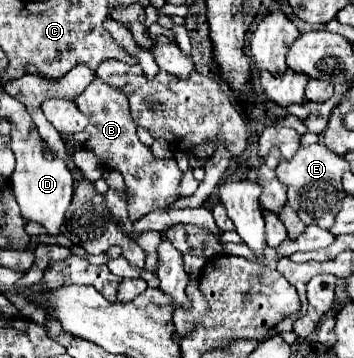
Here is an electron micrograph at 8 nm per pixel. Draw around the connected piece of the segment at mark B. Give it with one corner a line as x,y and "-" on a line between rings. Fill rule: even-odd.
98,76
92,80
92,84
76,98
76,106
82,114
88,116
88,126
86,130
72,134
72,138
68,138
64,144
66,148
74,146
76,148
84,148
84,150
92,150
96,154
96,158
112,170
118,170
124,180
126,180
126,188
128,188
128,218
132,222
140,220
142,216
146,216
152,210
164,208
166,204
176,200
176,186
180,184
182,172
176,164
176,160
156,160
150,152
148,146
144,146
138,136
136,136
136,124
130,116
130,108
128,108
128,98
126,94
122,94
122,90
114,90
112,86
108,86
106,82
102,82

